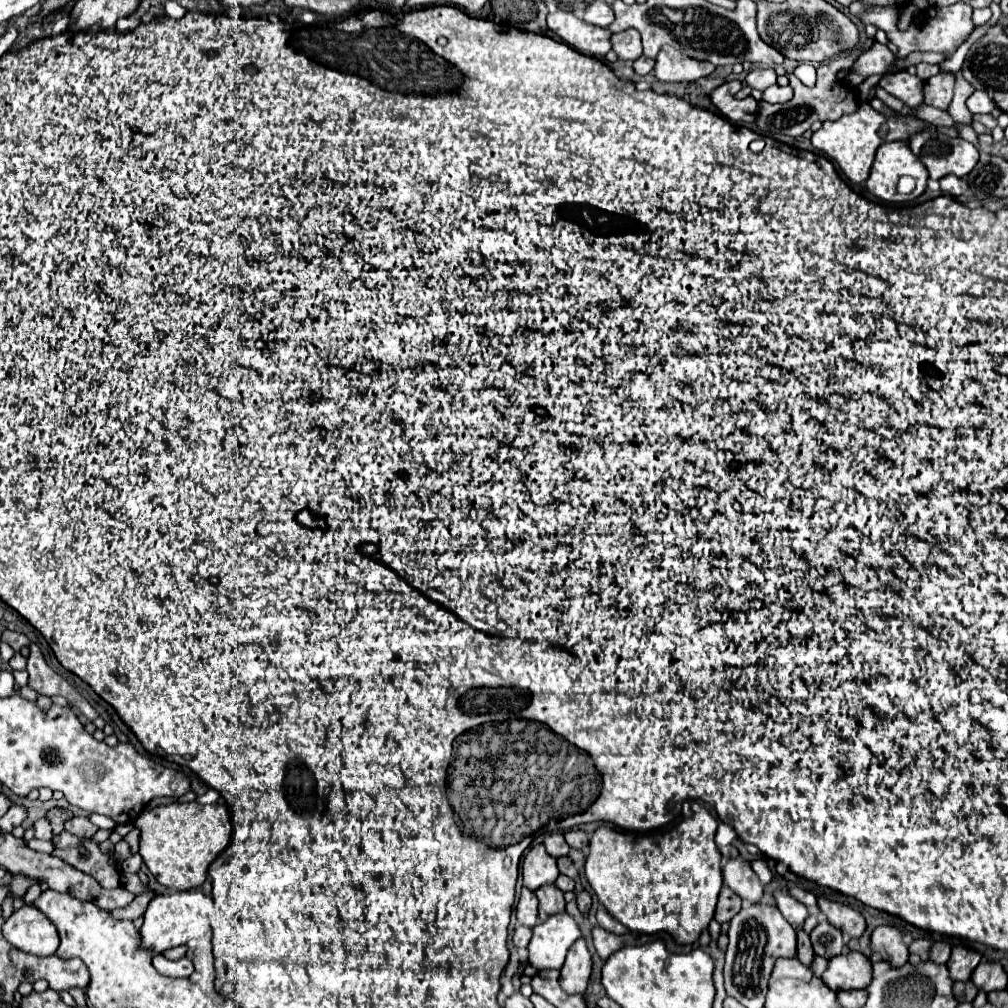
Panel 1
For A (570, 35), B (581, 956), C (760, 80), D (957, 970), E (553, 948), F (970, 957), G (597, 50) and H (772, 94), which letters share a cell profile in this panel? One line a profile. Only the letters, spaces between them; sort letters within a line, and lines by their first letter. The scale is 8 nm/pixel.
A G
B
C
D F
E
H

